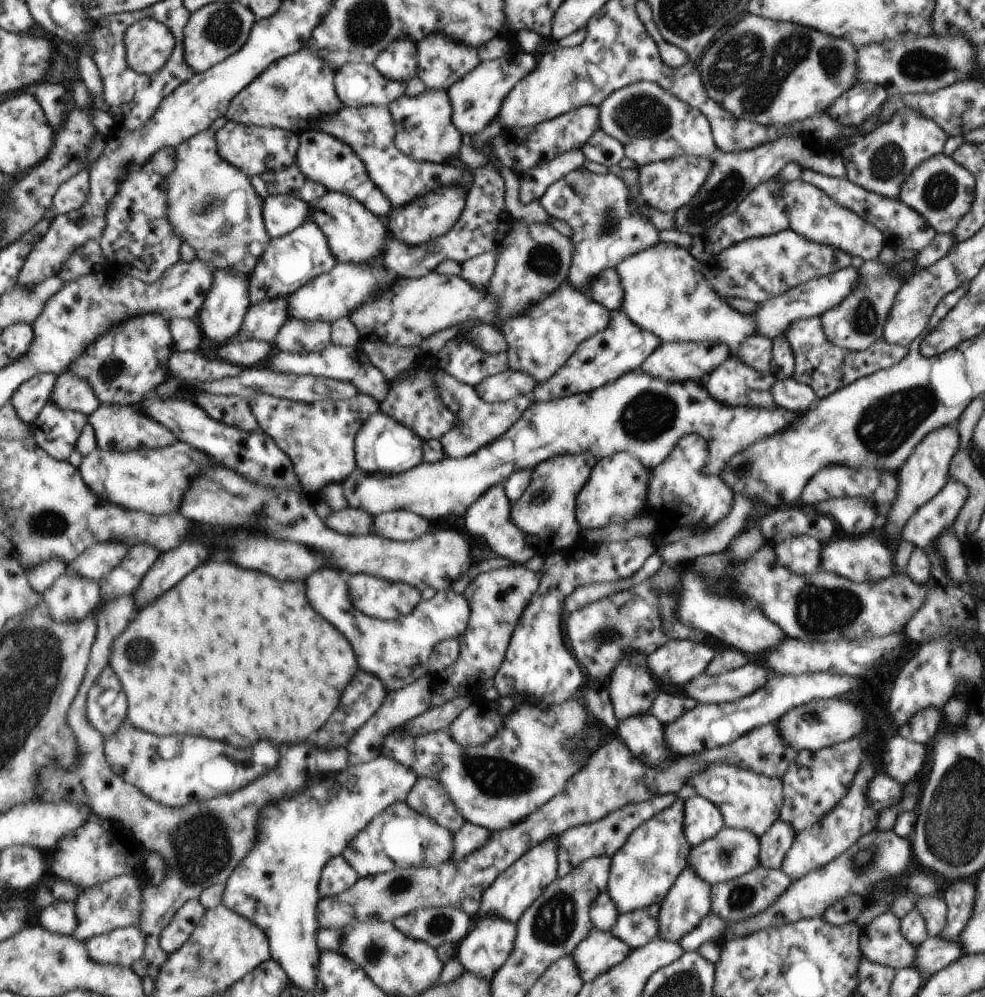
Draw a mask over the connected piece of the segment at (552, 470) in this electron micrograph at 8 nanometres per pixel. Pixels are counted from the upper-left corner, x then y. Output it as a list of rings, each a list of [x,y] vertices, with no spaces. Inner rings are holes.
[[[592,452],[554,456],[537,464],[532,471],[532,482],[526,492],[511,504],[510,522],[522,532],[537,536],[548,548],[570,547],[581,539],[581,528],[576,522],[576,496],[586,486],[592,468],[599,459]]]

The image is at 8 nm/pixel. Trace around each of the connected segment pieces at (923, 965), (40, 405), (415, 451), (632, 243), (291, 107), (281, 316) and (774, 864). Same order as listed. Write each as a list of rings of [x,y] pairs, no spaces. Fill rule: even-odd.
[[[929,936],[928,940],[917,947],[917,958],[913,967],[927,979],[930,975],[936,975],[944,967],[948,967],[962,955],[964,950],[959,940],[951,941]]]
[[[54,373],[40,374],[15,392],[13,403],[24,422],[33,425],[41,418],[42,411],[53,402],[58,379],[59,375]]]
[[[382,411],[370,414],[356,438],[357,468],[367,473],[397,475],[424,463],[424,441],[401,421]]]
[[[585,167],[578,168],[551,184],[539,201],[550,217],[566,222],[574,230],[570,238],[575,252],[567,281],[586,296],[593,287],[592,278],[616,269],[624,259],[661,242],[659,230],[640,212],[641,201],[633,199],[624,180],[610,171],[596,174]]]
[[[303,46],[302,52],[279,60],[242,91],[230,105],[227,119],[228,122],[303,133],[309,130],[320,131],[318,124],[326,120],[326,116],[338,114],[342,108],[346,106],[338,94],[336,70],[319,52]]]
[[[289,298],[260,302],[250,307],[240,338],[244,341],[256,339],[275,343],[290,317]]]
[[[778,819],[772,827],[760,837],[760,864],[764,868],[778,870],[782,866],[784,856],[794,842],[795,832],[790,824]]]

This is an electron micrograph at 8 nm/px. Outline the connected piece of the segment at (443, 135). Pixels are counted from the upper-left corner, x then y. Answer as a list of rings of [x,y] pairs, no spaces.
[[[425,89],[419,96],[402,95],[389,106],[393,114],[394,121],[397,122],[396,144],[406,156],[411,156],[415,161],[427,162],[430,164],[449,165],[451,160],[460,160],[460,150],[462,146],[462,134],[453,123],[453,105],[447,90]]]

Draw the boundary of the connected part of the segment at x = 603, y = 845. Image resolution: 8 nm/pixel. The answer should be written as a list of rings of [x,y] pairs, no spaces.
[[[676,793],[656,795],[648,801],[629,804],[628,807],[611,812],[604,819],[597,820],[596,823],[569,828],[564,834],[558,836],[560,846],[557,850],[557,859],[560,861],[560,867],[558,868],[560,876],[566,876],[569,871],[582,864],[584,860],[596,858],[596,856],[612,857],[613,854],[616,854],[626,844],[626,840],[628,840],[628,837],[636,828],[650,820],[653,816],[656,816],[659,812],[662,812],[665,808],[672,806],[676,800],[678,800]]]

